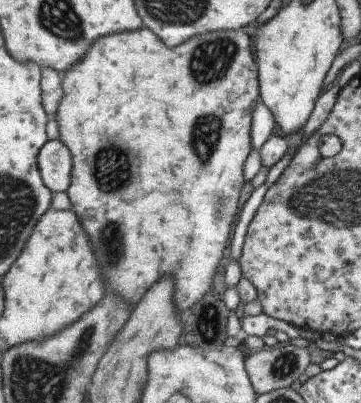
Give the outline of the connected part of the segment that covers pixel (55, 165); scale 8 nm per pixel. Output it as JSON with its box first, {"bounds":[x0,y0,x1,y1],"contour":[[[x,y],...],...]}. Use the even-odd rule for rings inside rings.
{"bounds":[36,140,72,193],"contour":[[[47,140],[39,149],[36,162],[41,181],[51,193],[67,189],[72,161],[69,150],[61,141]]]}

